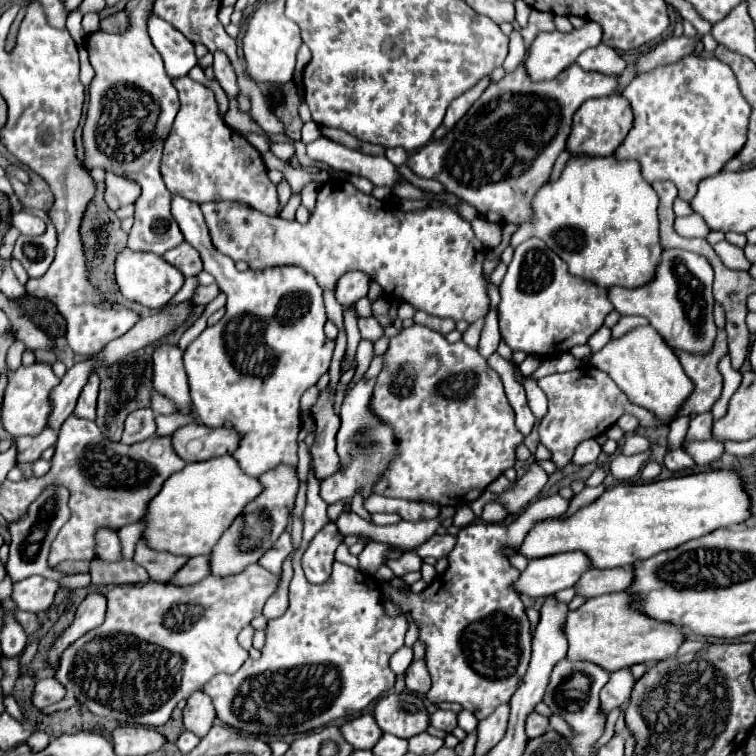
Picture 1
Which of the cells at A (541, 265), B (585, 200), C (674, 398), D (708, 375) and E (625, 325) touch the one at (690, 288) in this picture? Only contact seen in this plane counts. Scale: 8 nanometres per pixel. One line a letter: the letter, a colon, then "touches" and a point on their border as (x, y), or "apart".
A: touches (609, 300)
B: touches (642, 285)
C: touches (661, 337)
D: touches (700, 355)
E: touches (637, 315)

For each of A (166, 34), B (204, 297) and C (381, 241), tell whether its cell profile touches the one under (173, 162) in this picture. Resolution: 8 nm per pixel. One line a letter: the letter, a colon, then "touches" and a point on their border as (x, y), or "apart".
A: touches (179, 78)
B: apart
C: touches (244, 204)

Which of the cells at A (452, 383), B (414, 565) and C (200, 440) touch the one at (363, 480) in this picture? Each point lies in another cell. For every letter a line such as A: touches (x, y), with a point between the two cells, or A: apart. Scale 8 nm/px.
A: touches (384, 424)
B: apart
C: apart

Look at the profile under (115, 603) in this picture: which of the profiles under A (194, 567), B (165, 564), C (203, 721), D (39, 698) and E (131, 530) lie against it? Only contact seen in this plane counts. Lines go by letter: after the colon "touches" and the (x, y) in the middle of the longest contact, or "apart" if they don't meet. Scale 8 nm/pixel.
A: touches (187, 585)
B: touches (159, 582)
C: touches (193, 692)
D: touches (61, 684)
E: apart

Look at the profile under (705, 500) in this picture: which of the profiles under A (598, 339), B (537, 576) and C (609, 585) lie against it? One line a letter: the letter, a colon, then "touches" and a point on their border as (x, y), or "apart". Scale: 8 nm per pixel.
A: apart
B: touches (564, 553)
C: touches (609, 568)

